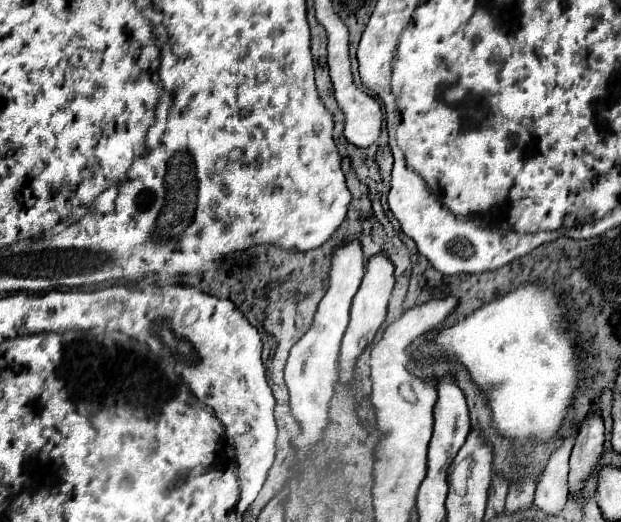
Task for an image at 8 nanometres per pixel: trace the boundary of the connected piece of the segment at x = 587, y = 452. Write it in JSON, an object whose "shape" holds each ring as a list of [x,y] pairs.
{"shape":[[[590,412],[586,414],[586,418],[580,424],[572,454],[570,454],[570,476],[568,476],[568,484],[570,484],[570,492],[578,494],[584,484],[588,474],[592,472],[592,468],[598,464],[602,452],[604,452],[604,424],[600,414]]]}

